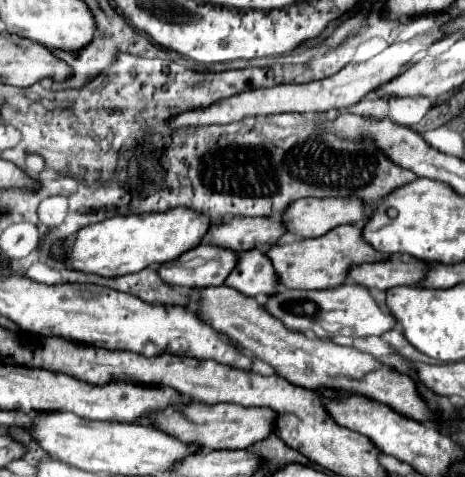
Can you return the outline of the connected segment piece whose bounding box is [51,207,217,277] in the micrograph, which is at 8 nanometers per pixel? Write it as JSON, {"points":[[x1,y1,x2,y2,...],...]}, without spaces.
{"points":[[175,207,163,213,139,213,127,217,105,219,95,225,87,225,77,233,75,241,57,241,51,255,61,257,61,245,65,245,65,261,73,269,85,273,97,273,103,277,129,275,149,265,163,265,177,259,185,251,201,245,205,231,217,223,207,215,199,215,189,207]]}

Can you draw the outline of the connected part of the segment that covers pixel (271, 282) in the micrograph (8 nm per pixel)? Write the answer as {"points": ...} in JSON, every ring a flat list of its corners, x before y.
{"points":[[251,249,239,255,239,263,225,283,249,297,271,297,277,293,279,279,271,265,271,259,263,251]]}

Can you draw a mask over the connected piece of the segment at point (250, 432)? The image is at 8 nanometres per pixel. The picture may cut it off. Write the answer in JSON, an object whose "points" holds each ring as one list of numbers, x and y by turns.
{"points":[[189,403,181,409,181,415,177,415,177,411,165,411,165,415,161,415,161,419,157,419,155,427,159,427,161,431,165,431,185,443,199,443,205,449,249,449,251,445,267,439,275,431,275,421,277,421,277,413,269,407,241,407,241,405,229,405,229,403,221,403,221,405]]}

